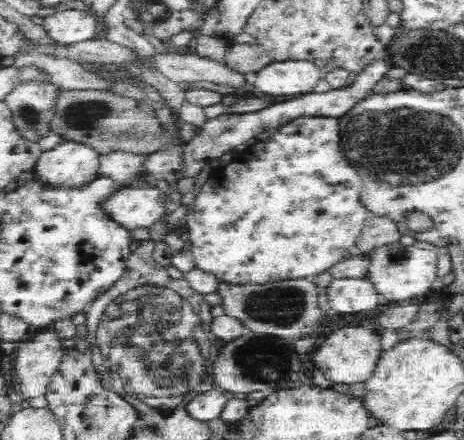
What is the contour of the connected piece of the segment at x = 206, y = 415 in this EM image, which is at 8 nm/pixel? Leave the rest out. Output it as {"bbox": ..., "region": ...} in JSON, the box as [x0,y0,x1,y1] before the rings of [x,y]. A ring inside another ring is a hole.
{"bbox":[187,387,232,423],"region":[[[218,387],[212,388],[188,402],[187,411],[192,415],[192,418],[207,423],[208,420],[220,418],[226,402],[232,398],[232,393]]]}

